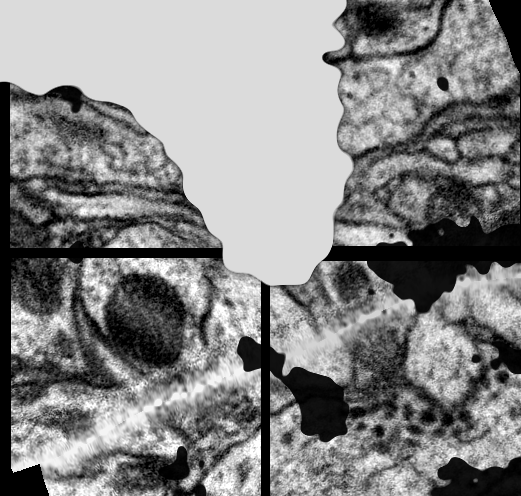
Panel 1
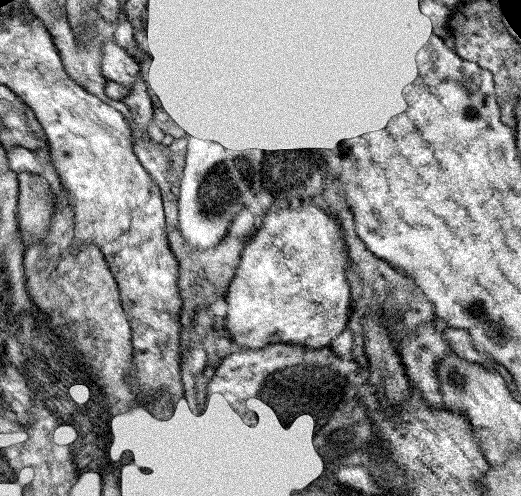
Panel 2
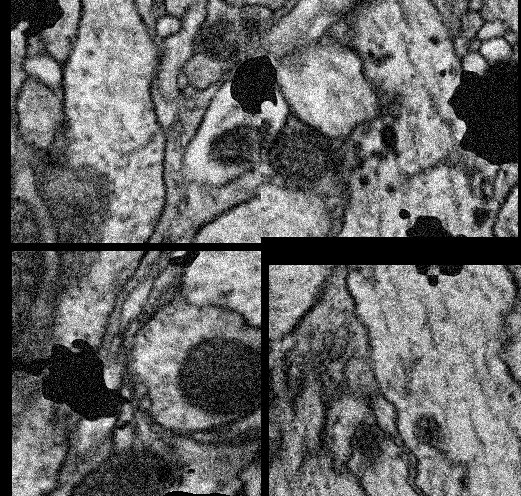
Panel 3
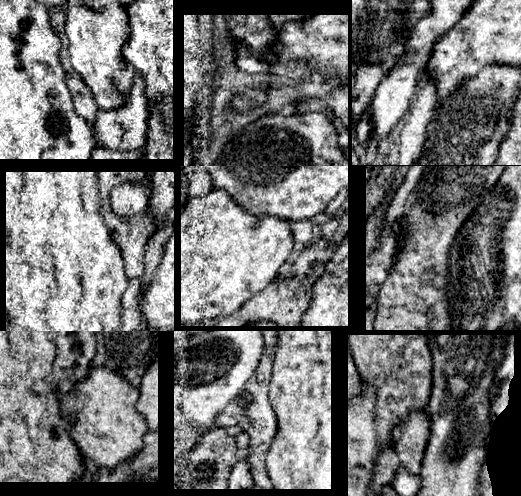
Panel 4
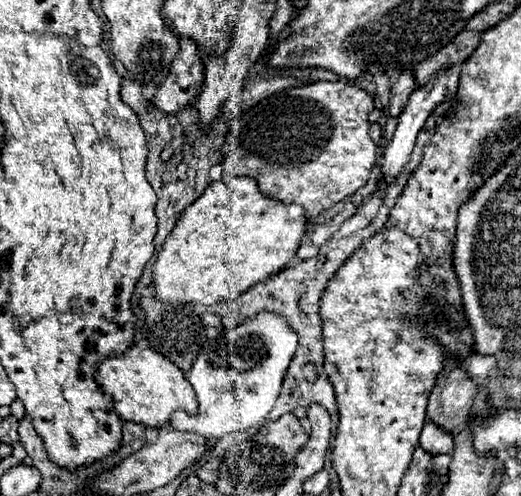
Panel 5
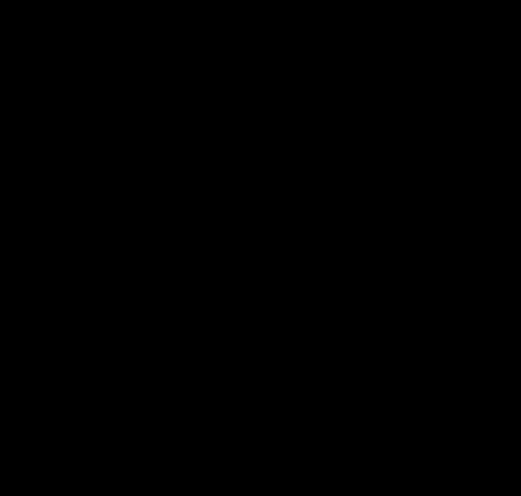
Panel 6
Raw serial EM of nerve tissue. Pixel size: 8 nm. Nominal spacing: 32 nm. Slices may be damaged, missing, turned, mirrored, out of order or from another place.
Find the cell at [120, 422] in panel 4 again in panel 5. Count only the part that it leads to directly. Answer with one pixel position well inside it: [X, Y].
[145, 386]

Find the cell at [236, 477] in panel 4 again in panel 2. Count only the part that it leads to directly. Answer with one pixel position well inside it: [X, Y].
[137, 102]

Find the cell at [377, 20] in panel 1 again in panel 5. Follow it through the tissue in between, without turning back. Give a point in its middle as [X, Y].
[422, 484]

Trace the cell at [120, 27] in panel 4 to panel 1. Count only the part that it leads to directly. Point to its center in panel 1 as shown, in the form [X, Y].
[121, 485]

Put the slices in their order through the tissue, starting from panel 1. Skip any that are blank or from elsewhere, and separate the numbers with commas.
1, 5, 3, 2, 4

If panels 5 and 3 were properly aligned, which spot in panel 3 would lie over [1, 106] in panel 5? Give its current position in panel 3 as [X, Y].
[509, 387]

